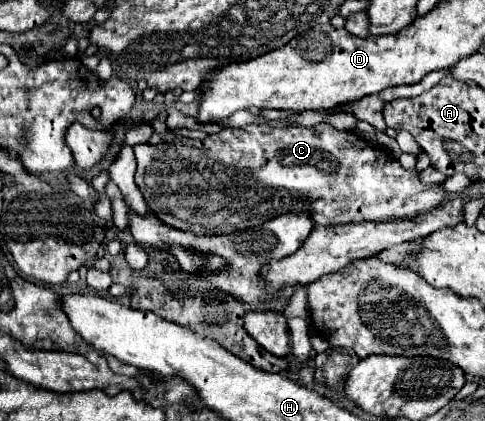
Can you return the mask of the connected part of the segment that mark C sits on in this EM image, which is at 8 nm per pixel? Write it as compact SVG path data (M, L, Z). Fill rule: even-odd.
M249 124L245 128L225 128L207 136L203 142L175 138L159 146L139 144L133 150L137 158L135 184L143 192L149 210L165 226L193 232L197 236L257 228L287 210L309 210L311 220L325 226L367 220L385 222L391 218L423 214L453 198L439 186L423 184L417 170L405 170L397 160L389 160L391 156L383 148L375 148L365 138L353 132L339 132L329 124L317 124L311 128L269 128L265 124Z

